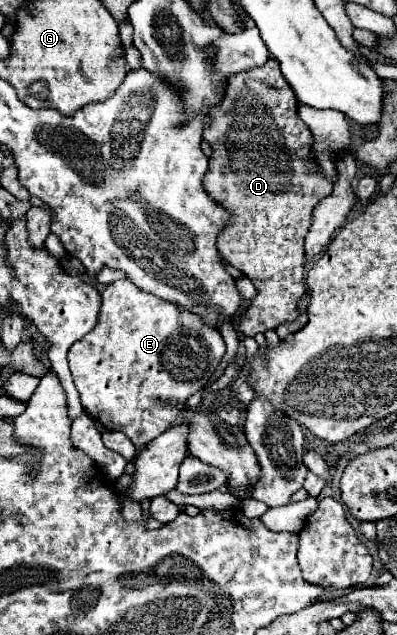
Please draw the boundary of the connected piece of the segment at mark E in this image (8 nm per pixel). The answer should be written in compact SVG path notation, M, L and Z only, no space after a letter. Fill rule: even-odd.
M125 279L107 285L107 289L101 293L97 327L93 327L93 331L85 335L85 339L79 339L69 349L67 357L75 387L81 395L83 409L105 429L125 433L131 443L141 449L157 435L167 431L171 425L175 425L181 413L177 411L177 407L163 405L163 401L175 399L177 403L185 403L209 381L223 355L225 341L221 333L213 327L205 327L201 315L193 315L181 307L175 307L175 303L145 293Z

